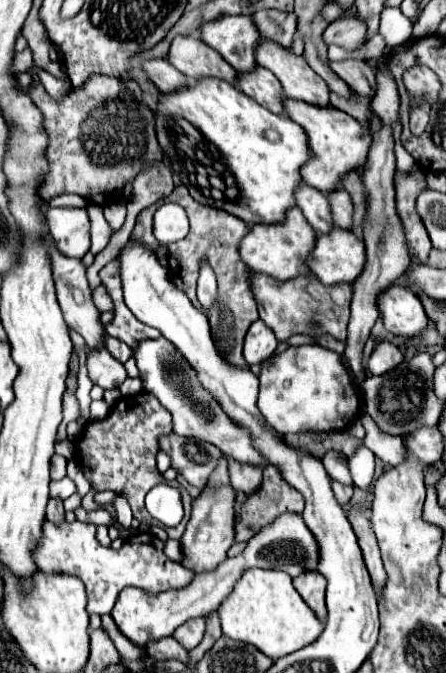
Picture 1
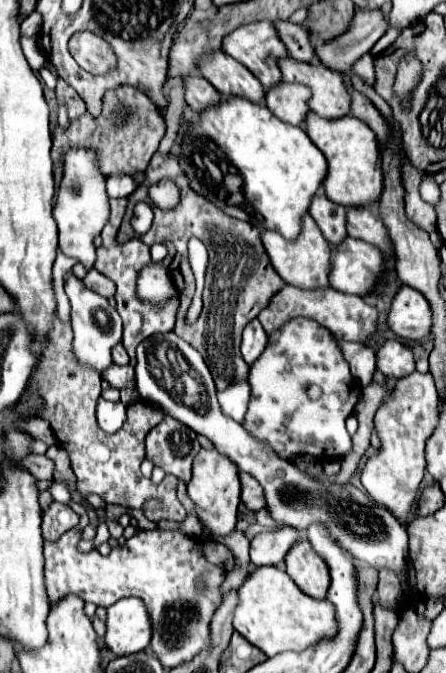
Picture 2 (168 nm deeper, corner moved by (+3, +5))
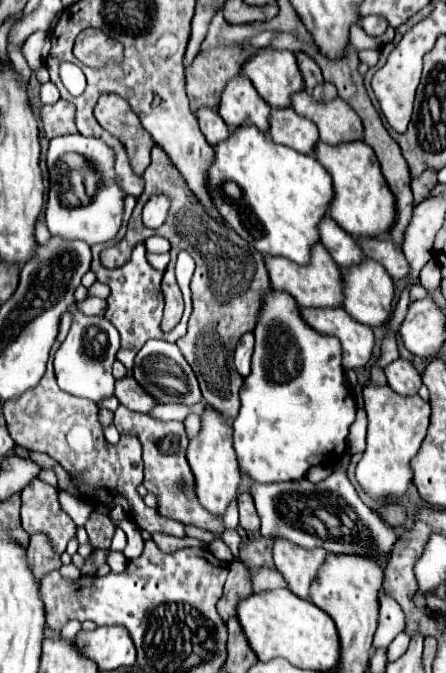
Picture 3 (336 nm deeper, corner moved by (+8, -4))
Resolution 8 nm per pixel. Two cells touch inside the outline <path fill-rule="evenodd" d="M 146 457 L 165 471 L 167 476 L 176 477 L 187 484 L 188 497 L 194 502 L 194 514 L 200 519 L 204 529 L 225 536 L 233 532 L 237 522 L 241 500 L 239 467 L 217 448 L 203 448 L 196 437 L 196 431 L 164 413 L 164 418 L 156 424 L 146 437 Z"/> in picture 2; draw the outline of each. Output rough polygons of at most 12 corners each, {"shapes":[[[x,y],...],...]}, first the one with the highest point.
{"shapes":[[[164,413],[146,457],[189,483],[201,449],[196,431]],[[201,448],[187,483],[204,529],[233,532],[241,500],[239,467]]]}

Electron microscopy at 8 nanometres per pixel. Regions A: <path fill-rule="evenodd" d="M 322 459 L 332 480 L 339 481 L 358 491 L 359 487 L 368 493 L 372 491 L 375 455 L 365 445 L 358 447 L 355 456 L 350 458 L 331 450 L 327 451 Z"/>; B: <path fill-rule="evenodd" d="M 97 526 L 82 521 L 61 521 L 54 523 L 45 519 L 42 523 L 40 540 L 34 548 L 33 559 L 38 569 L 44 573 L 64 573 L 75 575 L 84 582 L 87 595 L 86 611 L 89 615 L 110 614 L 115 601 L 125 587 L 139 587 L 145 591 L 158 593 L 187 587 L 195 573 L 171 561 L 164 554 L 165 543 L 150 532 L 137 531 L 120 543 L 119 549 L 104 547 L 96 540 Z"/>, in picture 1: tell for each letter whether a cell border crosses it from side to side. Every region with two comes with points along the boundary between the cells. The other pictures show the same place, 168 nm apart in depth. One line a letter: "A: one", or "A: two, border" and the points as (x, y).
A: two, border (348, 458), (348, 470), (355, 487)
B: one

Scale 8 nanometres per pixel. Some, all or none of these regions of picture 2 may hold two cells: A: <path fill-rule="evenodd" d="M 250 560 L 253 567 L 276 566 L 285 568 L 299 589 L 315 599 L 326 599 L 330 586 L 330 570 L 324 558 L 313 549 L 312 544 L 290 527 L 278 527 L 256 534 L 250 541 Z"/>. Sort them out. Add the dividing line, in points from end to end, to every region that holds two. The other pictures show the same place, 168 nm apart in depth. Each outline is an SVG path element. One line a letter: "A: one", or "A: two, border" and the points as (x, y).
A: two, border (302, 537), (284, 555), (283, 567)

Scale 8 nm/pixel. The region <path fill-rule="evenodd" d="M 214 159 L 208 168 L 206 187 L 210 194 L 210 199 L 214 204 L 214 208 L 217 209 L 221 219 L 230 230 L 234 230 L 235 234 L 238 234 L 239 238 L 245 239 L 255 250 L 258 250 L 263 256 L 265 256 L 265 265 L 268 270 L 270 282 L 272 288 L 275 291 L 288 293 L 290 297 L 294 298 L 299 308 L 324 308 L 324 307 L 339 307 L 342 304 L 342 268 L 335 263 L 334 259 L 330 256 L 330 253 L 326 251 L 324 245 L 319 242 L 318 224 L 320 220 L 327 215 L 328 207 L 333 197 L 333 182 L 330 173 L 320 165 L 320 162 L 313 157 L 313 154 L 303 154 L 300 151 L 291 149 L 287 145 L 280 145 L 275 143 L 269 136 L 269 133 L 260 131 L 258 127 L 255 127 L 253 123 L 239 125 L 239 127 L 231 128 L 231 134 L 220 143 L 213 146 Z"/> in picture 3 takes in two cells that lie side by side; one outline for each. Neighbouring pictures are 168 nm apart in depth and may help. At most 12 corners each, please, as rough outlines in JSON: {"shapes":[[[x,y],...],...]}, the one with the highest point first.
{"shapes":[[[253,123],[206,187],[263,256],[307,265],[333,197],[313,154]],[[324,245],[307,265],[265,256],[272,288],[299,308],[339,307],[342,268]]]}

